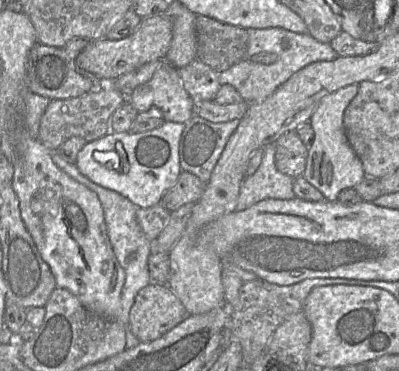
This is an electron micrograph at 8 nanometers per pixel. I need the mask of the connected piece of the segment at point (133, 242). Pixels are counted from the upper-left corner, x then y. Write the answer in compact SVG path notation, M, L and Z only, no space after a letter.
M52 152L51 158L53 163L60 170L65 172L76 182L84 185L89 190L94 192L100 201L107 229L107 235L112 250L117 259L117 262L125 273L125 283L121 291L120 315L115 319L115 321L119 322L124 328L126 337L126 349L134 348L140 343L140 341L132 334L129 329L129 313L138 292L152 282L148 269L148 257L151 254L152 241L150 241L145 236L144 232L137 222L136 212L139 208L119 193L91 182L78 171L75 164L71 164L65 161L58 153Z

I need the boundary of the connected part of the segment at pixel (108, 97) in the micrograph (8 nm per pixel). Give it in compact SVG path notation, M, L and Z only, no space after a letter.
M110 86L95 87L76 98L52 99L41 117L38 140L51 151L71 137L94 141L110 131L110 117L125 100L126 94Z

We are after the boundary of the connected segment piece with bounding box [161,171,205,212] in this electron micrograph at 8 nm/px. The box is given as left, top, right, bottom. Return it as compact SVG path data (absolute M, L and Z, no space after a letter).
M181 171L173 187L165 192L161 204L173 212L188 203L195 203L202 195L205 185L194 174Z

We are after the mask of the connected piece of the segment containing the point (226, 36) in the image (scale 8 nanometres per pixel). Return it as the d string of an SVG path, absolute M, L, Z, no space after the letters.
M197 15L196 60L221 73L239 63L245 56L249 34L247 29Z

